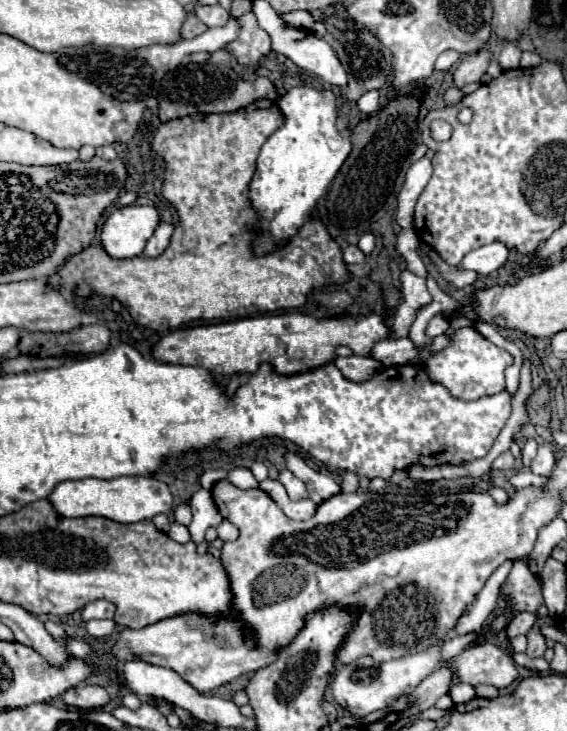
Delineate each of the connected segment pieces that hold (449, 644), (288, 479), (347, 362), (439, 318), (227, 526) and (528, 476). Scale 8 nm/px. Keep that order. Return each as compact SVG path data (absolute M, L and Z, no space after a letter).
M467 632L467 634L461 634L461 636L455 636L451 640L447 640L441 648L441 652L445 654L445 658L453 658L457 656L459 652L463 652L467 646L471 646L473 642L477 642L477 634L473 632Z
M281 470L279 472L279 482L285 486L287 494L291 500L301 500L301 498L309 498L305 482L301 482L297 476L293 476L289 470Z
M339 356L335 360L335 366L349 382L367 382L383 370L383 366L377 360L367 356L349 356L349 358Z
M437 312L437 314L435 314L435 316L429 320L429 324L427 324L427 330L425 330L425 336L427 336L429 340L433 340L435 336L443 334L447 328L449 328L447 314L445 314L445 312Z
M223 520L219 526L217 526L217 532L219 532L219 538L223 542L229 542L229 540L235 540L239 536L239 530L229 522L229 520Z
M524 471L518 472L518 475L515 475L510 482L516 489L525 488L529 485L544 486L547 482L547 477L535 475L530 471Z

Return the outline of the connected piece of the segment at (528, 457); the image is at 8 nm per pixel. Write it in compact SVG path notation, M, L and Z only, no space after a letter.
M527 438L525 440L525 446L523 446L523 458L521 458L525 470L529 470L531 460L535 458L535 454L537 454L537 440L535 438Z

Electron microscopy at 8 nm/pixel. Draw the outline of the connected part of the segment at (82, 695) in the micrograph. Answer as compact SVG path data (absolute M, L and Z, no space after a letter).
M81 684L77 688L67 690L61 696L61 700L63 700L63 704L73 706L77 710L97 710L97 708L103 708L105 704L109 704L109 694L101 686Z

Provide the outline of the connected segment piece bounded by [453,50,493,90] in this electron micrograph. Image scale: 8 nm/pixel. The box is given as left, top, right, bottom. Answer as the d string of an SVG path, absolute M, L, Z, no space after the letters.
M481 50L481 54L469 54L465 56L459 66L455 68L453 72L453 82L455 82L455 88L463 88L471 82L477 82L481 78L481 74L487 70L489 62L493 60L493 54L491 50Z

